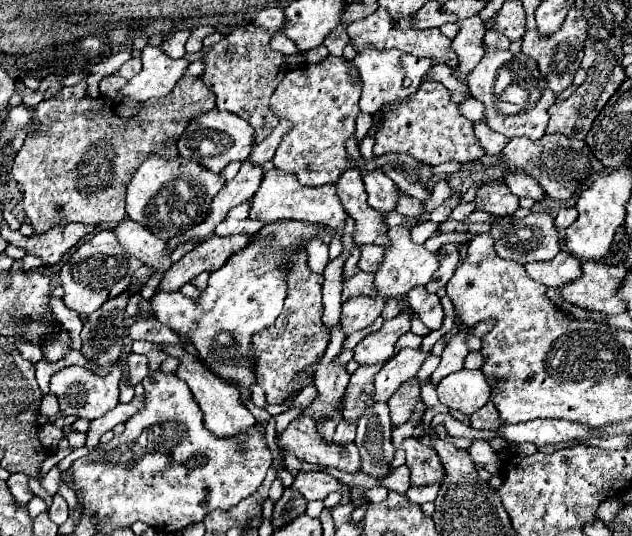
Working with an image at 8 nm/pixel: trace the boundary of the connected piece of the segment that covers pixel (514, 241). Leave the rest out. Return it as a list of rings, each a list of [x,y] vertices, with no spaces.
[[[531,212],[521,220],[511,220],[509,216],[493,218],[489,234],[495,242],[495,252],[505,260],[515,260],[521,264],[541,262],[553,260],[553,256],[559,252],[559,234],[553,224],[553,218],[547,212]]]

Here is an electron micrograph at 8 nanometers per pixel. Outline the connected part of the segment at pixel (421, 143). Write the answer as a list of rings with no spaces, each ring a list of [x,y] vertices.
[[[423,80],[413,98],[409,98],[405,102],[389,102],[381,108],[381,112],[383,112],[383,126],[375,134],[375,142],[377,142],[375,156],[387,154],[387,152],[407,152],[425,164],[437,166],[437,164],[443,164],[449,160],[469,162],[469,160],[477,160],[485,154],[485,150],[481,148],[481,144],[473,132],[473,124],[461,116],[459,104],[451,102],[451,92],[437,80]]]

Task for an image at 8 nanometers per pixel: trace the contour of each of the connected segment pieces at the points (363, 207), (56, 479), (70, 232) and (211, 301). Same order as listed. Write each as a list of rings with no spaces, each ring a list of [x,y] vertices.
[[[355,168],[343,172],[337,180],[337,194],[343,202],[343,208],[347,214],[355,220],[353,228],[353,240],[355,244],[377,244],[377,246],[387,246],[391,244],[387,240],[387,224],[383,222],[385,216],[381,212],[375,212],[367,204],[367,194],[363,188],[363,180]]]
[[[57,466],[53,467],[40,481],[41,486],[50,494],[55,495],[58,491],[58,484],[62,478],[62,472]]]
[[[7,222],[1,224],[1,238],[11,242],[13,246],[19,246],[23,250],[27,250],[29,254],[35,254],[39,258],[43,258],[49,264],[59,264],[61,258],[69,252],[71,246],[75,246],[81,238],[89,236],[91,232],[95,232],[97,226],[87,226],[87,224],[67,224],[67,226],[57,226],[51,228],[43,234],[35,234],[31,238],[23,236],[19,230],[11,230]]]
[[[273,222],[267,224],[251,242],[251,246],[233,254],[227,264],[215,270],[209,278],[207,288],[199,296],[199,304],[191,298],[179,298],[179,292],[157,292],[149,302],[155,318],[167,324],[177,334],[187,334],[193,338],[193,346],[199,350],[203,364],[219,374],[223,380],[235,380],[243,388],[255,384],[253,360],[251,360],[251,336],[277,320],[283,310],[283,300],[287,284],[283,270],[279,268],[281,256],[291,246],[301,246],[309,238],[321,238],[331,242],[333,232],[329,228],[319,230],[319,226],[305,222]]]

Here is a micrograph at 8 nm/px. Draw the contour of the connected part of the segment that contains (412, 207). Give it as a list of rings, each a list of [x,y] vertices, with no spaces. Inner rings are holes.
[[[403,196],[399,201],[399,210],[397,212],[401,212],[401,214],[405,214],[405,216],[411,216],[411,218],[417,218],[417,216],[421,216],[421,204],[419,204],[419,200],[417,198],[413,198],[413,196]]]

